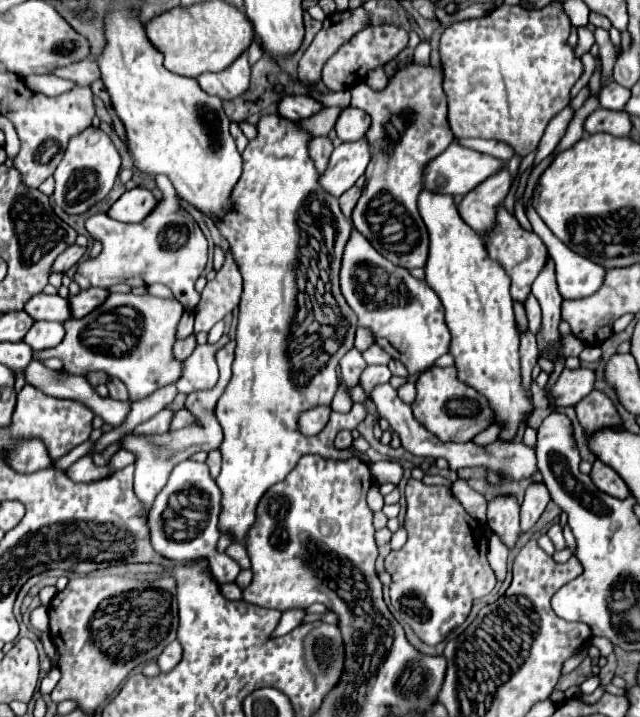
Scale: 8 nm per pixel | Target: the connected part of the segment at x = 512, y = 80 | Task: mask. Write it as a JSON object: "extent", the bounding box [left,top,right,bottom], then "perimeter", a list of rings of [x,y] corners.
{"extent":[439,2,583,156],"perimeter":[[[561,2],[541,10],[503,4],[481,18],[445,28],[439,52],[453,134],[501,140],[521,156],[533,152],[549,120],[567,108],[569,92],[583,76],[583,64],[567,44],[571,28]]]}

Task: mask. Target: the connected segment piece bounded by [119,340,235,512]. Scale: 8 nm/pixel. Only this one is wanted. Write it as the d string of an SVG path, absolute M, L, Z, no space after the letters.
M235 340L227 342L219 352L217 352L217 364L219 364L219 382L211 388L211 390L197 390L197 392L191 392L187 396L187 402L185 406L199 418L199 424L193 424L193 426L187 426L187 428L181 428L181 430L173 430L173 432L165 432L161 436L157 434L135 434L135 432L127 432L121 436L119 444L121 448L133 452L135 456L135 494L137 498L141 500L141 504L145 506L145 510L149 512L157 494L163 490L163 486L167 484L169 480L169 474L171 470L187 460L191 454L199 452L199 450L205 450L205 452L211 452L215 448L219 448L221 444L221 426L219 426L219 420L215 418L215 404L221 396L221 392L225 390L229 378L231 378L231 362L233 362L233 350L235 350Z

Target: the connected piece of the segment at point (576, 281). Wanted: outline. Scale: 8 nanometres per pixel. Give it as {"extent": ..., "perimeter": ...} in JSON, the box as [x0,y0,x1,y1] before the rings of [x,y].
{"extent":[527,206,605,298],"perimeter":[[[531,206],[527,218],[533,226],[533,232],[549,248],[549,256],[555,262],[559,292],[563,298],[585,298],[603,286],[605,268],[593,264],[591,260],[585,260],[583,256],[569,250],[561,240],[557,240],[557,236],[553,236],[553,232],[543,224],[543,220],[537,216],[537,212]]]}

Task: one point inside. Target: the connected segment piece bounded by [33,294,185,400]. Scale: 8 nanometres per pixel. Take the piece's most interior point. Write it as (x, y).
(131, 337)

